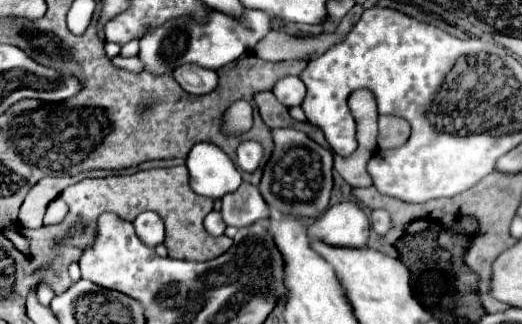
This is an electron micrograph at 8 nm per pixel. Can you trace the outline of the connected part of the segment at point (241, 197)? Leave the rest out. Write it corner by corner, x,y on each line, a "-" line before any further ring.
242,182
238,190
222,198
222,218
228,226
244,228
268,216
270,216
268,204
260,196
258,188
248,182

